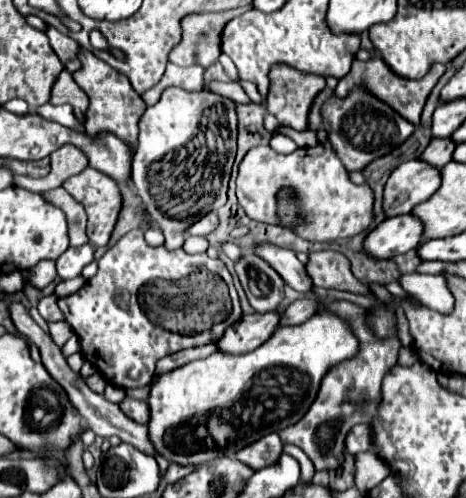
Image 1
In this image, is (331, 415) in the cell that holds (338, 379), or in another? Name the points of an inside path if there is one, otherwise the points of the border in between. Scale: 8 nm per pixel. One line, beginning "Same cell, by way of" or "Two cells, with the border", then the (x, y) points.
Same cell, by way of (336, 397)

